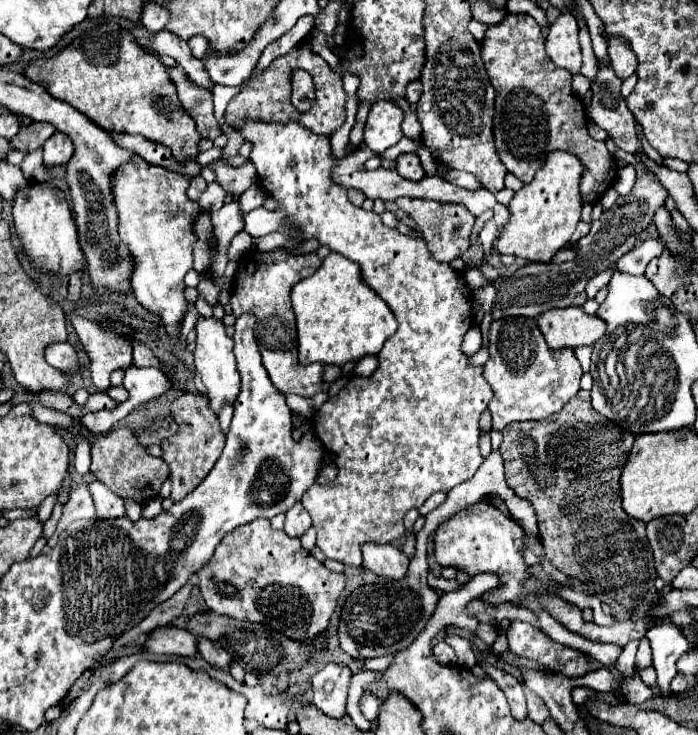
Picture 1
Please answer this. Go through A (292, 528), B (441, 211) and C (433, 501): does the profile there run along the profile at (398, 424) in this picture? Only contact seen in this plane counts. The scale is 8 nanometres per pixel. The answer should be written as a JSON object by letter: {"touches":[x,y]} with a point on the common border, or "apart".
{"A":{"touches":[307,511]},"B":{"touches":[429,250]},"C":{"touches":[431,495]}}

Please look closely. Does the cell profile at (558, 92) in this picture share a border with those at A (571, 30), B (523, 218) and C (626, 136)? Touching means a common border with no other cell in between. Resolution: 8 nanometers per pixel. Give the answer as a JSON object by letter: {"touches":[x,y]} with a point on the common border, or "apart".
{"A":{"touches":[552,61]},"B":{"touches":[571,153]},"C":{"touches":[587,115]}}

